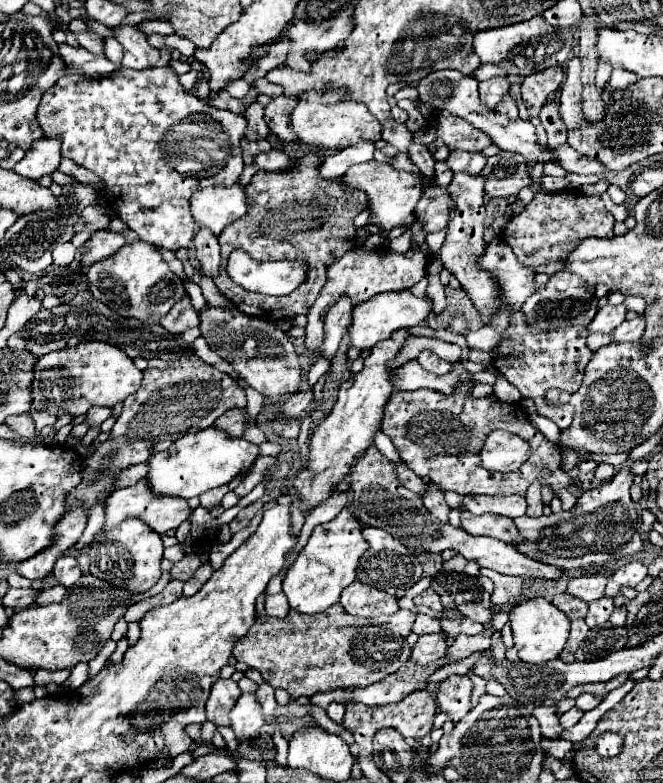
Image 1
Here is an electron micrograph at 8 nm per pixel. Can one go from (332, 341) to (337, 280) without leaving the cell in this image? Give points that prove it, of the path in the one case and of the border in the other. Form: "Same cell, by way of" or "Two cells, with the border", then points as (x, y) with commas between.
Two cells, with the border (319, 355), (319, 349), (325, 336), (324, 322), (330, 308), (341, 297), (348, 297), (353, 307)

